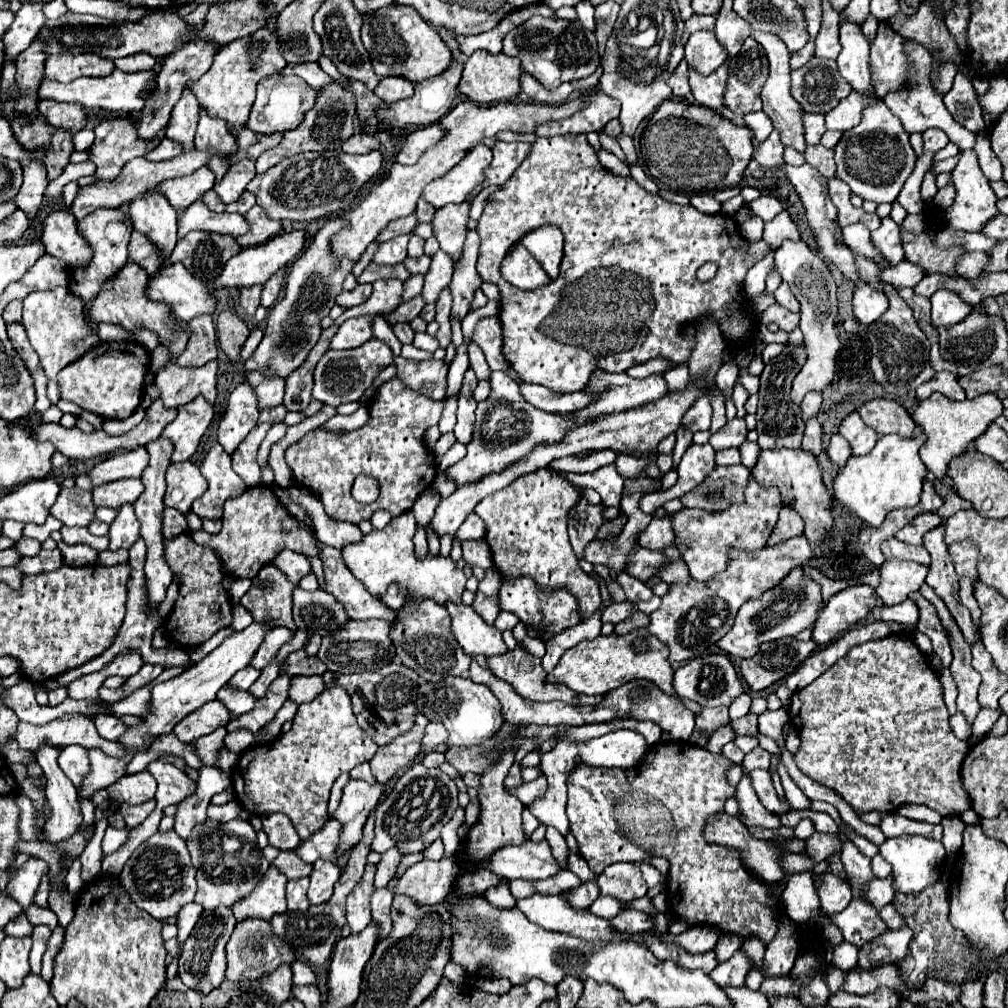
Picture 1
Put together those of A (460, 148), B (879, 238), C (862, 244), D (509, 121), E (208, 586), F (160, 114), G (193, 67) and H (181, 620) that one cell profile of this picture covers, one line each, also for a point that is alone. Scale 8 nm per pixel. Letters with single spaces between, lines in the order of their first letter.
A D
B
C
E H
F G

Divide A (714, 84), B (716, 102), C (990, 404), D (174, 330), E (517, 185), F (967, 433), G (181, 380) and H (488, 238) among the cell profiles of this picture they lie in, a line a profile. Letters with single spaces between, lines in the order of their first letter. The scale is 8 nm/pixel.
A B
C F
D
E H
G

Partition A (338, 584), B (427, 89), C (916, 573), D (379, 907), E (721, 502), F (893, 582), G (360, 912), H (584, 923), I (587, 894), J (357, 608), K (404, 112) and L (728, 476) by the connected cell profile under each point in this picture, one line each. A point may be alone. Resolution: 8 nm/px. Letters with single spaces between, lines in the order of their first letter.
A J
B K
C F
D
E L
G
H
I

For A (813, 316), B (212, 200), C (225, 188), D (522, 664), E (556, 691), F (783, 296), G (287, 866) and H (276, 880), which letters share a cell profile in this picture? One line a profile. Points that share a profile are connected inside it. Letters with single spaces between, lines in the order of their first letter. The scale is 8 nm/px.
A
B
C
D E
F
G
H

